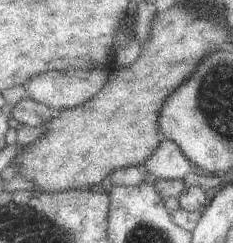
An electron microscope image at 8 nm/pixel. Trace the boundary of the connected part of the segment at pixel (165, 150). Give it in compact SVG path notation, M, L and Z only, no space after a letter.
M166 138L157 148L157 152L147 160L145 168L156 180L180 180L196 170L193 162L181 150L181 146Z

